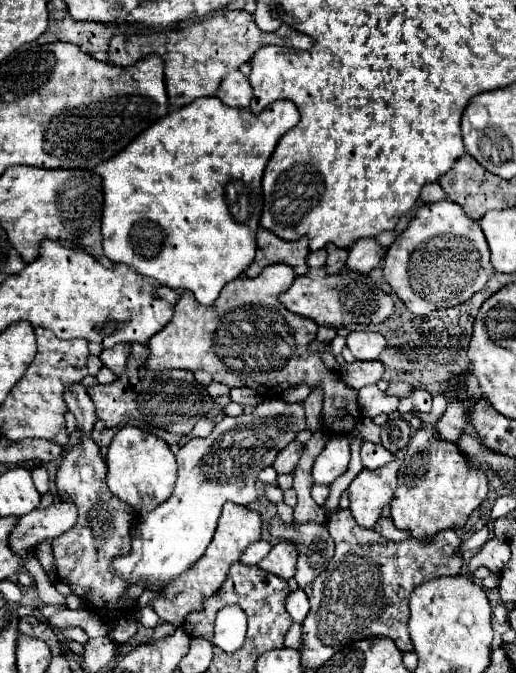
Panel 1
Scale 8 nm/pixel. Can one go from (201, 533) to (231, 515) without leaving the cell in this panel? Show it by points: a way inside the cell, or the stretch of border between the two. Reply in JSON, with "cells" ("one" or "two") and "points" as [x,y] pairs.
{"cells":"two","points":[[188,571],[188,569],[193,568],[197,564],[198,559],[202,558],[208,545],[212,542],[223,506],[227,502],[247,506]]}

